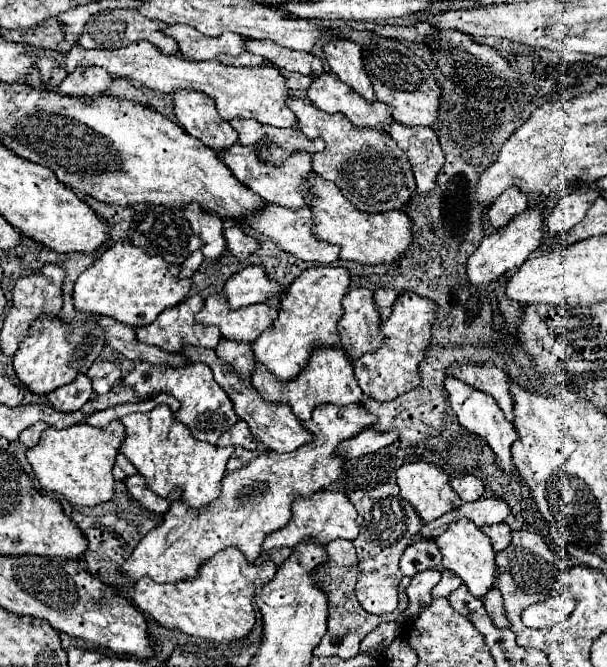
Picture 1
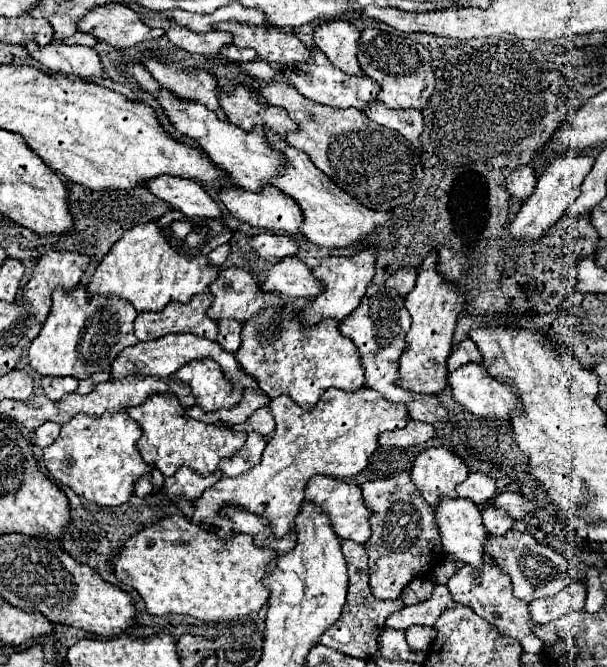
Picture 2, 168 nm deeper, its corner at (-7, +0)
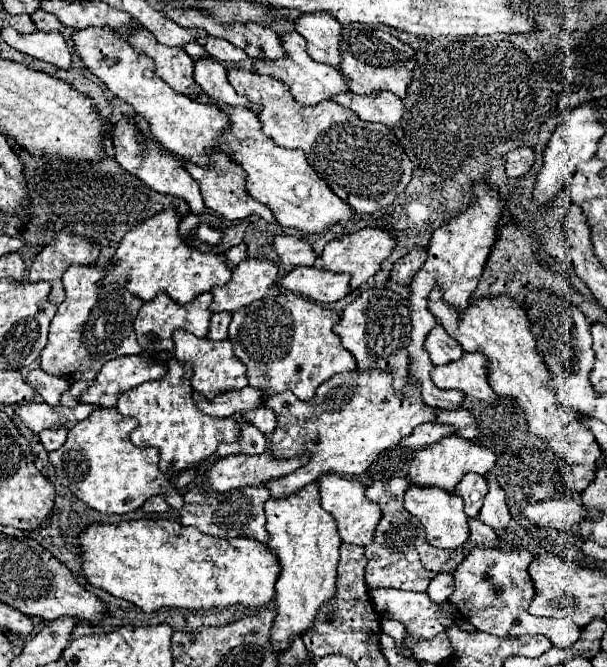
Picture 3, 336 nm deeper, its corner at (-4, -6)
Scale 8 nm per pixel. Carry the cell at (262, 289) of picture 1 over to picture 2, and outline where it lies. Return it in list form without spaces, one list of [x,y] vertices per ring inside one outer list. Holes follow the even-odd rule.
[[[296,256],[274,264],[262,284],[262,290],[290,298],[314,298],[324,292],[322,282],[316,280],[312,270]]]

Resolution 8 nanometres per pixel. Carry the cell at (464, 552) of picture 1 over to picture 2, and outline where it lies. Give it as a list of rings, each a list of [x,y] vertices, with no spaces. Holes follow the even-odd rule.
[[[444,496],[436,510],[436,526],[442,538],[442,546],[448,558],[460,562],[460,564],[470,564],[472,568],[480,568],[482,566],[482,556],[484,556],[484,540],[486,540],[486,528],[482,524],[482,514],[478,510],[478,506],[468,500],[468,498],[448,498]]]

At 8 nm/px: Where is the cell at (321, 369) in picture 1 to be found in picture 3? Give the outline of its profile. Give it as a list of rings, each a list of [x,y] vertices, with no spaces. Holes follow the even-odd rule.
[[[291,292],[263,298],[233,314],[229,340],[235,356],[247,366],[249,386],[265,390],[265,396],[291,390],[301,400],[311,400],[321,382],[357,368],[355,358],[341,346],[333,332],[339,314]]]

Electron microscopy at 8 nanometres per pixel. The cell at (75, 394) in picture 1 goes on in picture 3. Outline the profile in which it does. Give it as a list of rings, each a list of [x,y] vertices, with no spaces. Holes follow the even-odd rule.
[[[33,370],[27,376],[27,382],[37,390],[37,394],[43,398],[43,402],[47,402],[49,406],[57,406],[59,398],[65,390],[69,390],[69,382],[61,376],[53,376],[47,374],[43,370]]]

